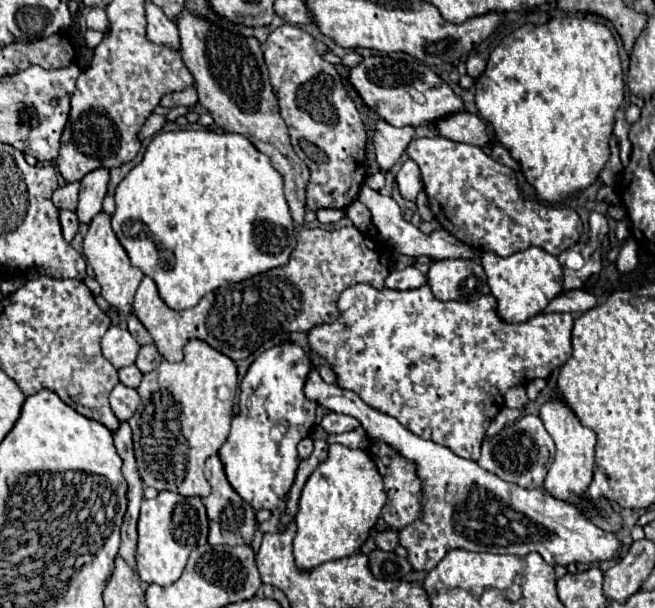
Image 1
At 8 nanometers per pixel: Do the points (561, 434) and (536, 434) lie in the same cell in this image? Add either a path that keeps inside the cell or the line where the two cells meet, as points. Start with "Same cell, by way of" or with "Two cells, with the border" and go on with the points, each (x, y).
Two cells, with the border (540, 415), (548, 434), (550, 434), (555, 444), (554, 459), (548, 468), (543, 488)

